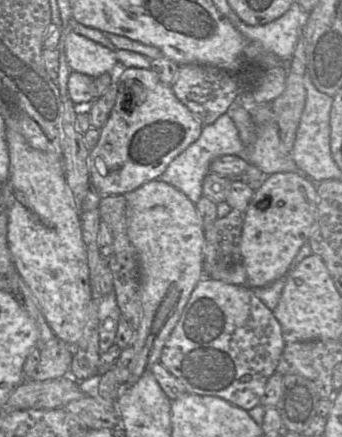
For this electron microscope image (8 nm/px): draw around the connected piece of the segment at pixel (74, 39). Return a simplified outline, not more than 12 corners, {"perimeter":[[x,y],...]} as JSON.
{"perimeter":[[76,32],[66,35],[73,72],[93,78],[153,60],[110,50]]}

